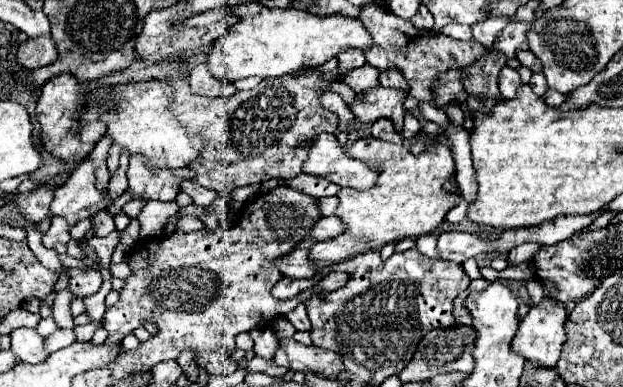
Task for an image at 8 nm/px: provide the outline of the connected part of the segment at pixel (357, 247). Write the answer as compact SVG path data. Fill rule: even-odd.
M427 134L425 146L419 154L413 154L403 144L391 144L373 136L361 138L351 144L349 154L357 156L359 160L375 160L381 172L375 186L371 186L369 190L343 188L337 194L341 204L335 214L345 222L347 232L343 236L337 236L335 240L313 244L311 256L317 262L343 262L369 250L381 250L385 244L399 242L403 238L425 236L437 230L447 212L461 200L459 192L445 190L447 182L457 186L455 162L449 148L433 134Z

